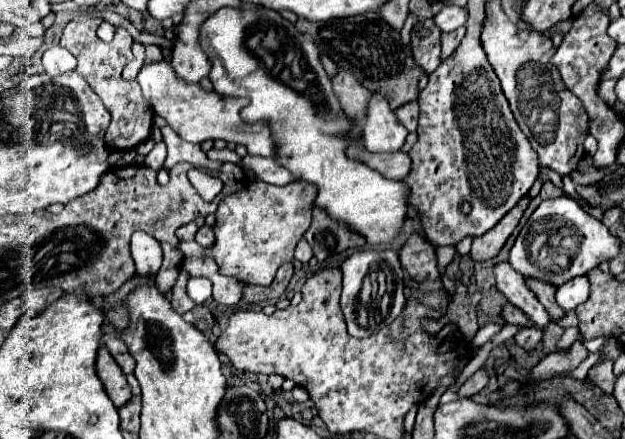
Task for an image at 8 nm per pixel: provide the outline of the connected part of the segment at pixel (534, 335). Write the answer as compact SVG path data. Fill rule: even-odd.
M521 327L515 335L515 341L517 341L517 345L521 345L529 351L541 341L541 329L539 327Z

